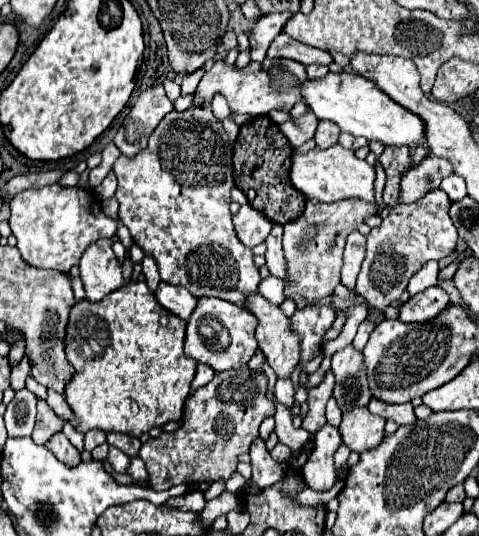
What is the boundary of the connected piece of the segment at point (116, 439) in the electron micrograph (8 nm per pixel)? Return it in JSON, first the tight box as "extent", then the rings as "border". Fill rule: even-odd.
{"extent":[107,433,141,457],"border":[[[109,433],[107,443],[119,447],[129,457],[137,457],[137,451],[141,447],[141,441],[137,437],[131,437],[131,435],[125,435],[125,433]]]}

